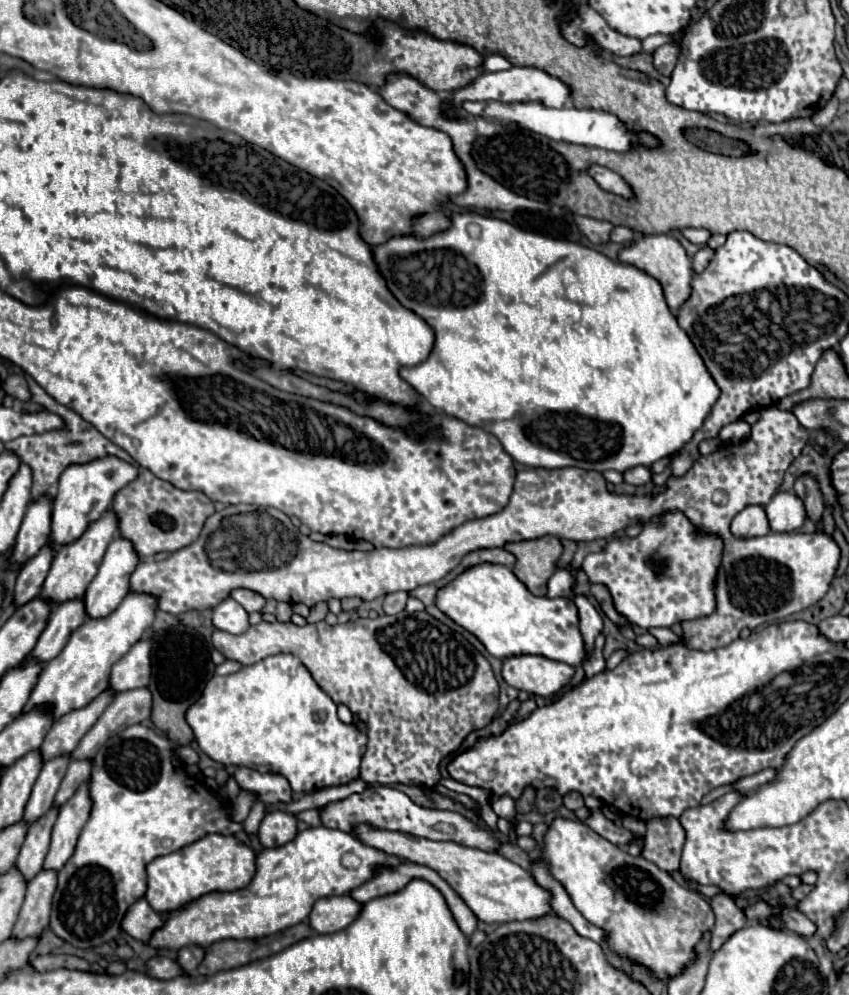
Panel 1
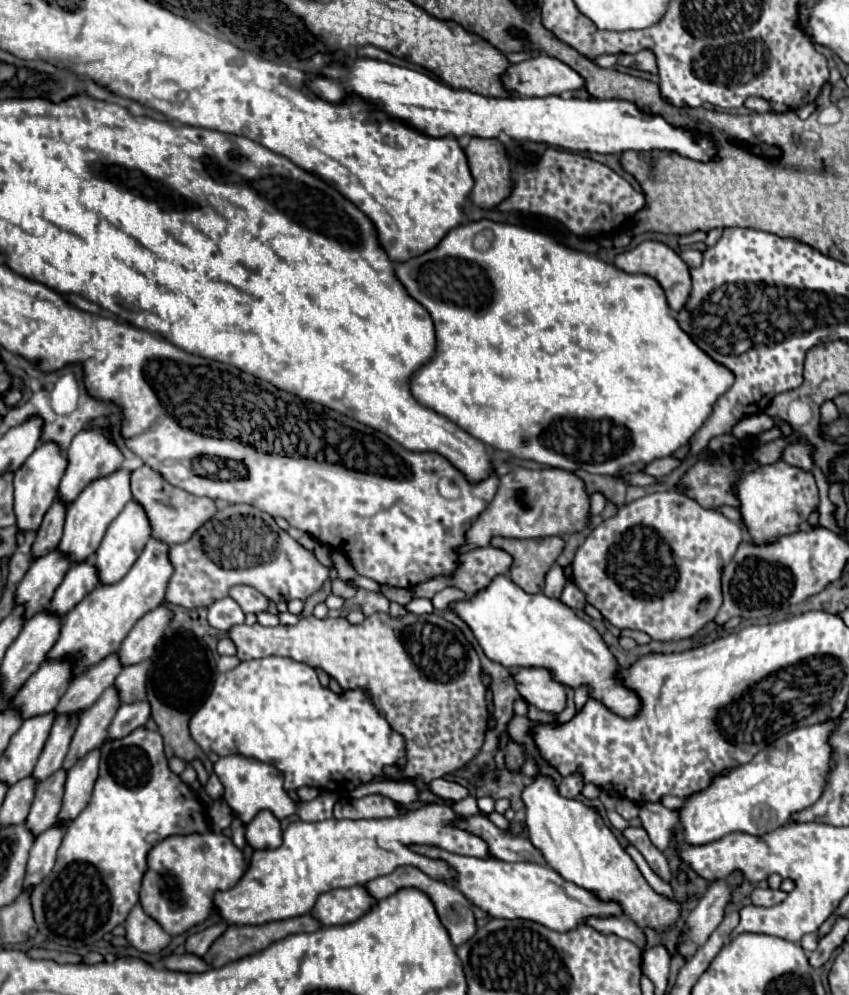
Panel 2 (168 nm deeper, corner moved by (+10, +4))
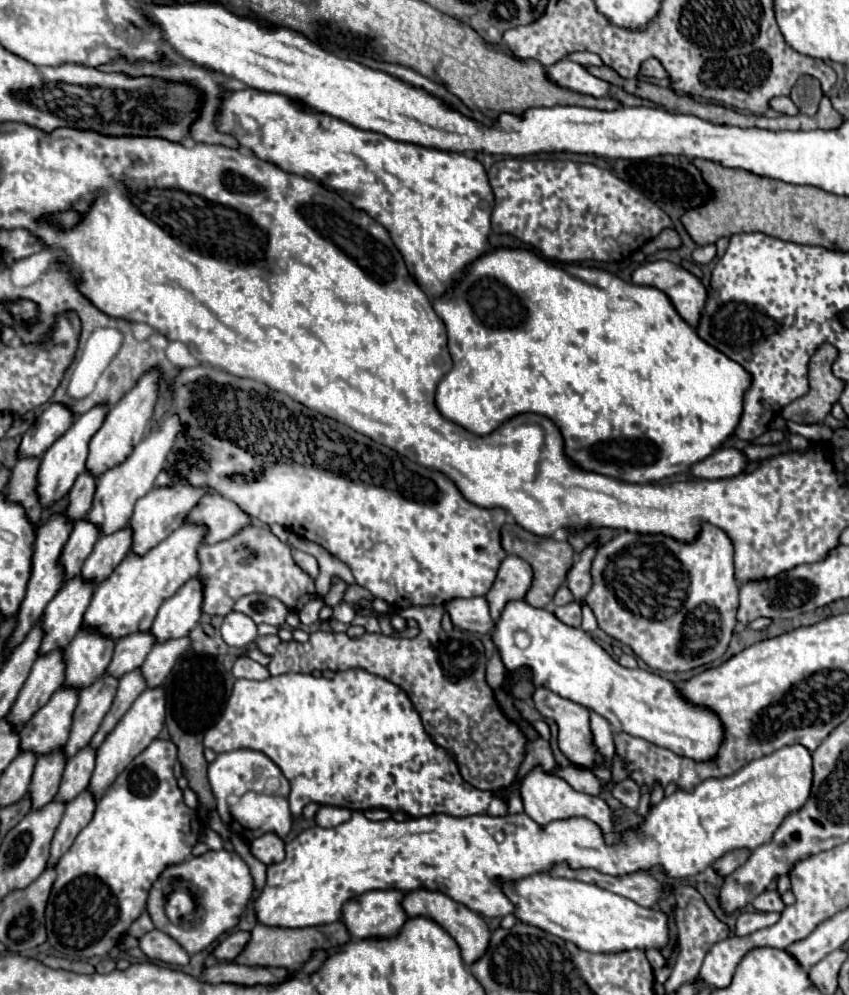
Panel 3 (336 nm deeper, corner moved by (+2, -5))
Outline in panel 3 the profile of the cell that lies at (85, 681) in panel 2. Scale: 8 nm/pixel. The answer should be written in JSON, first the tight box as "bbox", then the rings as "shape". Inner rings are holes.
{"bbox":[107,631,157,677],"shape":[[[137,631],[133,635],[121,637],[115,645],[113,661],[107,667],[107,673],[115,677],[123,677],[125,673],[139,667],[145,661],[151,647],[155,645],[155,641],[157,639],[151,635],[151,631]]]}

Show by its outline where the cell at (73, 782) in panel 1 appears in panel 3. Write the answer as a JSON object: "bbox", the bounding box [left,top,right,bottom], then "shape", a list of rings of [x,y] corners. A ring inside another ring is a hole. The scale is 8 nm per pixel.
{"bbox":[91,667,147,747],"shape":[[[137,667],[137,671],[131,671],[131,673],[125,673],[121,679],[119,679],[119,687],[117,687],[117,695],[115,695],[115,701],[109,709],[109,713],[105,715],[99,731],[95,733],[95,737],[91,739],[91,745],[93,747],[99,747],[105,739],[105,735],[109,735],[113,731],[113,727],[119,723],[119,719],[127,713],[127,709],[133,705],[133,701],[147,689],[147,683],[145,683],[145,677],[141,675],[141,669]]]}

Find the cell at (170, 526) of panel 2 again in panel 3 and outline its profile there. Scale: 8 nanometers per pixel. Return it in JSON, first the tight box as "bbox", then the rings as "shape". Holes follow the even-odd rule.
{"bbox":[187,493,251,543],"shape":[[[217,493],[205,495],[201,503],[189,513],[187,521],[205,525],[209,529],[203,543],[219,543],[237,535],[241,527],[247,527],[251,523],[251,517],[241,511],[231,499],[225,499]]]}

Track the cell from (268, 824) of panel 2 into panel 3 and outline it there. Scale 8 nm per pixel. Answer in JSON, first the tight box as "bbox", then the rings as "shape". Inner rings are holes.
{"bbox":[249,833,285,865],"shape":[[[265,833],[257,837],[255,841],[251,841],[249,847],[253,847],[253,857],[257,857],[265,865],[273,865],[285,859],[285,843],[275,833]]]}

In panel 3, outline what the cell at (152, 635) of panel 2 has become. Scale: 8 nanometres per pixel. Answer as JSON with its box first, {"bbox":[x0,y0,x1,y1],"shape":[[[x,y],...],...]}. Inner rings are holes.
{"bbox":[151,575,205,641],"shape":[[[195,575],[159,607],[151,627],[151,633],[157,637],[157,641],[183,637],[197,625],[201,617],[203,587],[205,585],[201,583],[201,577]]]}

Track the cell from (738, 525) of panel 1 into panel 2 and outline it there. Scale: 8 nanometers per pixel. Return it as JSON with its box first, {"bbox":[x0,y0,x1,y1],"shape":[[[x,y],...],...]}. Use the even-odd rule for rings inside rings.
{"bbox":[573,492,743,642],"shape":[[[655,492],[631,504],[625,504],[613,518],[601,522],[577,550],[573,560],[573,576],[577,586],[585,592],[607,622],[617,628],[633,628],[647,632],[653,640],[671,642],[691,638],[707,626],[723,598],[721,598],[721,572],[733,558],[743,540],[739,524],[725,518],[721,512],[705,510],[695,500],[679,492]]]}

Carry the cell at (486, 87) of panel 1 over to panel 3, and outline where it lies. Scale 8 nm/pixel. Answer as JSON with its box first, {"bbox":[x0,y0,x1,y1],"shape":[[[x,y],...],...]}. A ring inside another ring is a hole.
{"bbox":[547,59,611,97],"shape":[[[563,59],[551,67],[547,67],[547,75],[561,87],[573,89],[577,93],[585,93],[585,95],[593,95],[593,97],[605,97],[611,83],[593,77],[587,67],[573,63],[569,59]]]}

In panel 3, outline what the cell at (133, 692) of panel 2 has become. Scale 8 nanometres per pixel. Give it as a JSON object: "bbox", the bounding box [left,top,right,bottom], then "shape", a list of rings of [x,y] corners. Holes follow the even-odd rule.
{"bbox":[141,637,191,687],"shape":[[[177,637],[177,639],[167,639],[165,643],[155,643],[155,647],[149,651],[145,663],[141,665],[141,671],[147,679],[149,687],[157,687],[159,683],[163,683],[169,675],[169,671],[173,669],[175,661],[191,647],[191,639],[185,637]]]}

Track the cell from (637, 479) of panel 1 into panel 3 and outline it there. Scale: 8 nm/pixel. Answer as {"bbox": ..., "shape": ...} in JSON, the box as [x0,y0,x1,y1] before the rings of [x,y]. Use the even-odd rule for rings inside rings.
{"bbox":[691,447,749,479],"shape":[[[723,447],[717,449],[713,455],[709,455],[707,459],[693,465],[691,473],[697,479],[725,479],[743,473],[747,465],[749,459],[745,457],[743,451],[735,447]]]}

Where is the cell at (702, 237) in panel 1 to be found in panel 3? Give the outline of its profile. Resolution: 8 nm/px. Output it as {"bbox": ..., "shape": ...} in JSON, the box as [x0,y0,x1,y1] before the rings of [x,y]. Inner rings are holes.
{"bbox":[693,245,715,265],"shape":[[[705,245],[705,247],[697,247],[693,251],[693,261],[699,265],[707,265],[711,259],[715,257],[715,245]]]}

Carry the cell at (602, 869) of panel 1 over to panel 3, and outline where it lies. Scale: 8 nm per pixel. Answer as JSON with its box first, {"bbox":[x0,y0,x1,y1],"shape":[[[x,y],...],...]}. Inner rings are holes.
{"bbox":[521,767,615,843],"shape":[[[533,767],[523,779],[521,779],[521,799],[523,799],[523,809],[525,813],[545,825],[549,821],[555,819],[567,819],[567,817],[587,817],[593,823],[597,823],[603,829],[603,835],[607,839],[607,843],[613,843],[615,839],[615,829],[613,829],[613,821],[611,821],[611,809],[609,805],[601,799],[601,797],[593,797],[593,795],[585,795],[575,791],[565,779],[551,775],[547,771],[543,771],[541,767]]]}

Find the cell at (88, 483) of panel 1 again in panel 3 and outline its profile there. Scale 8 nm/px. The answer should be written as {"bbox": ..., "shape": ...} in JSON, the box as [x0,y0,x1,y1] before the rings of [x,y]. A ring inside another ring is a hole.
{"bbox":[87,369,161,475],"shape":[[[149,369],[145,375],[141,375],[141,379],[135,383],[135,387],[125,393],[119,403],[115,403],[109,413],[105,423],[101,425],[101,429],[93,435],[91,443],[89,443],[89,459],[87,459],[87,469],[93,475],[101,475],[103,471],[115,467],[117,463],[123,463],[127,459],[127,455],[133,451],[133,447],[143,439],[145,435],[145,427],[153,415],[155,403],[157,403],[157,391],[159,391],[159,381],[161,381],[161,371]]]}

